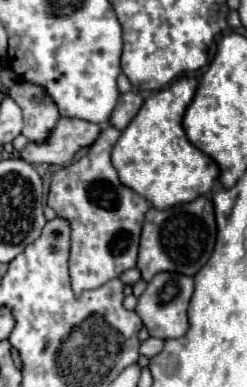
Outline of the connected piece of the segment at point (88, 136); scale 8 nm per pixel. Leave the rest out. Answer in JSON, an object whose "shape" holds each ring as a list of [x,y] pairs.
{"shape":[[[60,119],[52,135],[46,139],[46,143],[36,145],[28,143],[20,153],[22,159],[28,163],[54,163],[54,165],[66,165],[74,159],[74,155],[90,147],[102,133],[102,127],[96,123],[88,123],[82,119]]]}

